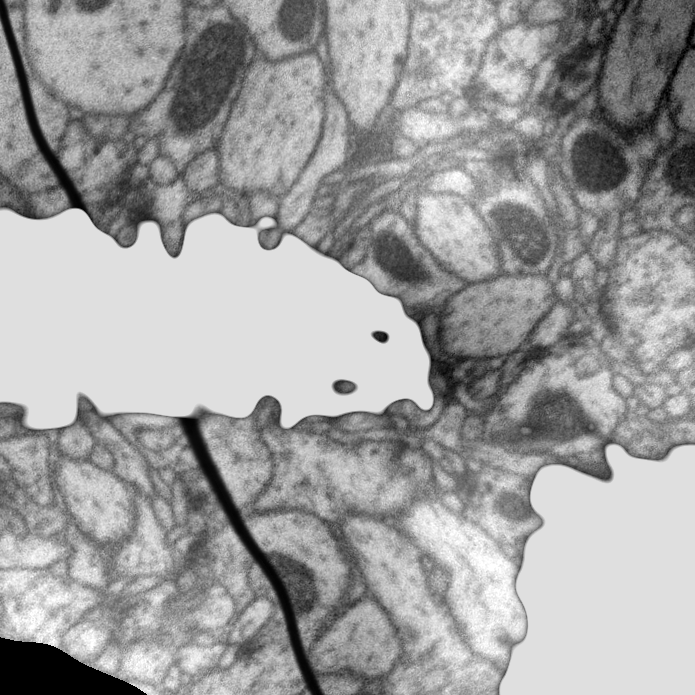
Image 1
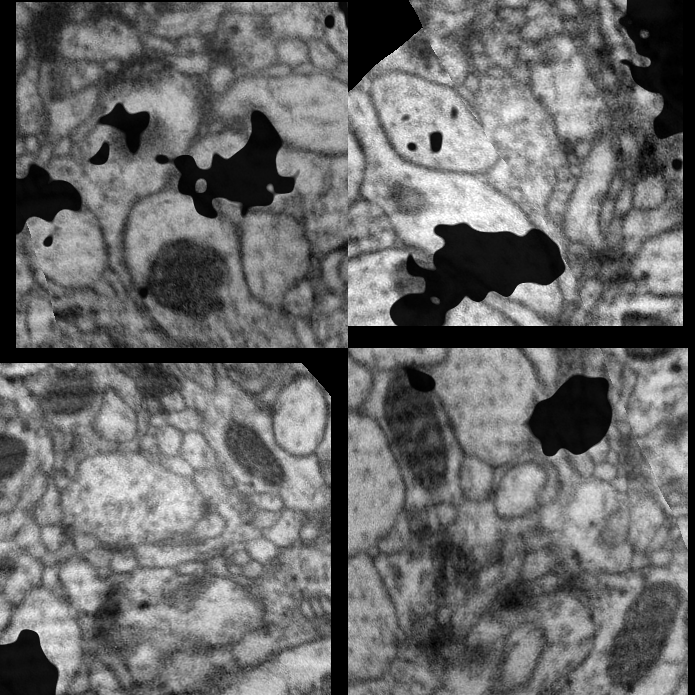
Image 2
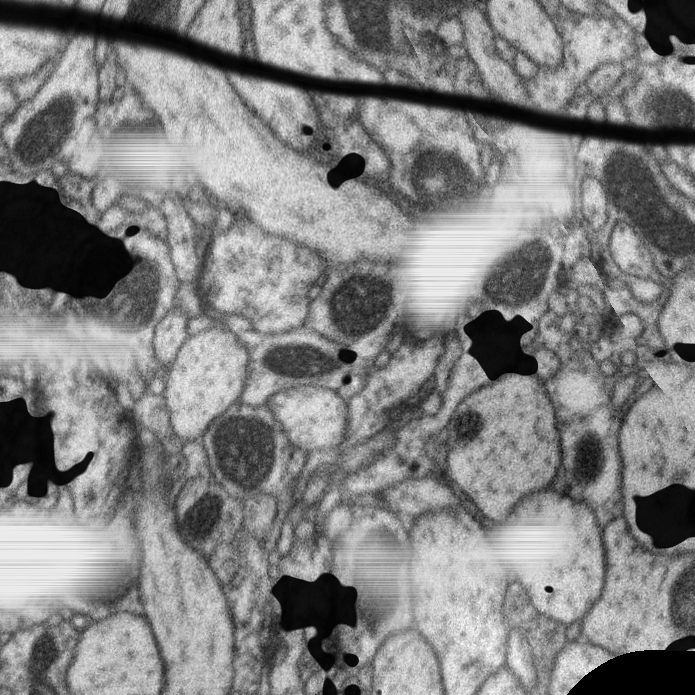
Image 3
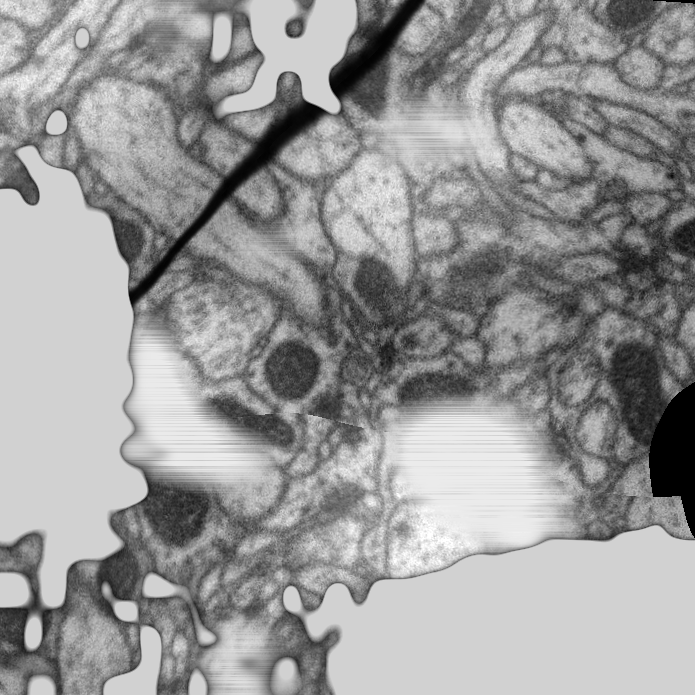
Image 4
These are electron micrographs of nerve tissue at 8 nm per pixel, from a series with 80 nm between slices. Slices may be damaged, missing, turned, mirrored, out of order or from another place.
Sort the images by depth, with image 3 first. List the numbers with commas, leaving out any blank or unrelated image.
3, 4, 1, 2

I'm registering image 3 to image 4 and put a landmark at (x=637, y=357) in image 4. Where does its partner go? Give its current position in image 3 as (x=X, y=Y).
(x=634, y=174)

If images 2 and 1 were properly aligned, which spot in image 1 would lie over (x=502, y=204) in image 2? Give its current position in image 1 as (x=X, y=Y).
(x=402, y=39)

